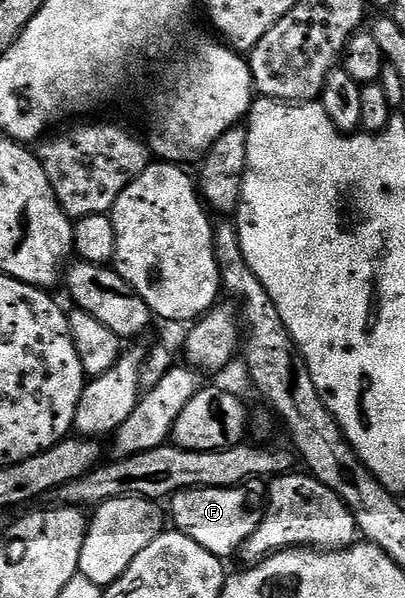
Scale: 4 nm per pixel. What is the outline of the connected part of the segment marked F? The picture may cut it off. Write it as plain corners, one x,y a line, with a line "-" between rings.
246,480
236,488
184,488
182,492
176,492
174,496
168,497
167,516
176,531
187,534
191,542
199,542
203,550
211,550
211,554
222,558
236,557
241,551
243,542
259,526
262,516
265,515
266,503
267,488
261,480

